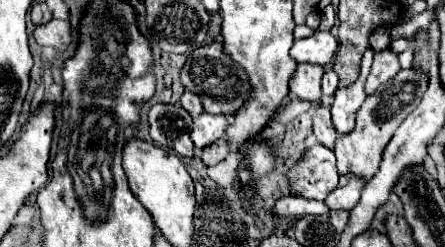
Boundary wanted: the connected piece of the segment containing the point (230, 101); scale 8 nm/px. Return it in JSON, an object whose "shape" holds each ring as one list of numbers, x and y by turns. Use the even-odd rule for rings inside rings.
{"shape":[[218,41,202,45,188,55,180,81,188,91,202,97,204,111,212,115,234,115,236,109,250,97,250,83,246,73,222,51,222,43]]}

